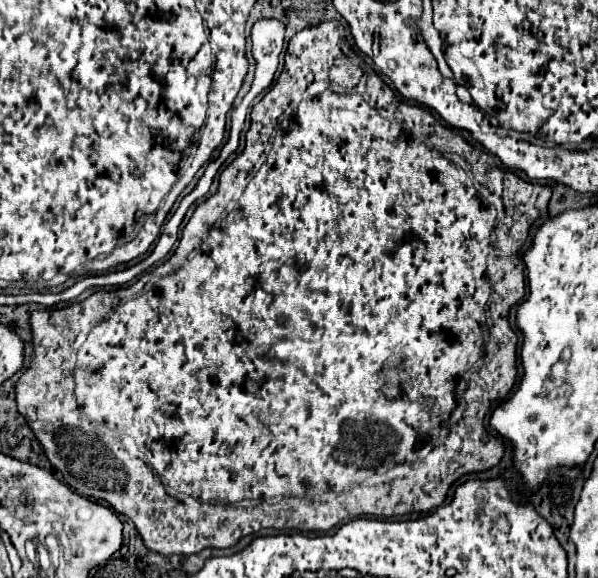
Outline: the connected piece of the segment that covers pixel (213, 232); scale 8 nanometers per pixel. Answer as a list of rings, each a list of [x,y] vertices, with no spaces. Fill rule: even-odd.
[[[329,20],[329,22],[323,22],[323,24],[319,24],[319,26],[313,26],[313,28],[305,28],[305,30],[301,30],[301,32],[297,32],[297,34],[295,34],[295,36],[293,36],[293,38],[291,38],[291,44],[289,44],[289,50],[287,50],[287,58],[285,58],[285,66],[283,66],[283,72],[281,72],[281,74],[279,74],[279,78],[277,78],[277,82],[275,82],[275,84],[273,84],[273,86],[271,86],[271,89],[270,89],[270,90],[269,90],[269,92],[267,92],[267,94],[265,94],[265,96],[263,96],[263,98],[261,98],[261,100],[259,100],[259,104],[255,104],[255,106],[253,106],[253,112],[251,112],[251,128],[249,128],[249,132],[247,132],[247,146],[245,146],[245,150],[243,150],[243,152],[241,152],[241,156],[237,156],[237,158],[235,158],[235,160],[233,160],[233,162],[231,162],[231,164],[229,164],[229,166],[227,166],[227,168],[225,168],[225,170],[223,170],[223,172],[221,172],[221,178],[219,178],[219,182],[221,182],[221,184],[219,184],[219,188],[217,188],[217,192],[215,192],[215,194],[213,194],[213,196],[211,196],[211,198],[207,198],[207,200],[205,200],[205,202],[201,202],[201,204],[199,204],[199,206],[197,206],[197,208],[195,208],[195,212],[193,212],[193,216],[191,216],[191,220],[189,220],[189,222],[187,222],[187,226],[185,226],[185,228],[183,228],[183,236],[181,236],[181,240],[179,240],[179,246],[177,246],[177,250],[175,250],[175,252],[173,252],[173,254],[171,254],[171,258],[169,258],[169,260],[165,260],[165,262],[163,262],[163,264],[159,264],[159,266],[157,266],[157,268],[153,268],[153,270],[151,270],[151,272],[147,272],[147,274],[143,274],[143,276],[141,276],[141,278],[139,278],[139,280],[137,280],[137,282],[135,282],[135,284],[131,284],[131,286],[127,286],[127,288],[119,288],[119,290],[101,290],[101,292],[95,292],[95,294],[91,294],[91,296],[89,296],[89,298],[85,298],[85,300],[83,300],[83,302],[77,302],[77,304],[71,304],[71,306],[67,306],[67,308],[59,308],[59,310],[39,310],[39,312],[33,312],[33,314],[31,314],[31,332],[33,332],[33,344],[35,344],[35,350],[33,350],[33,362],[31,362],[31,364],[29,364],[29,368],[27,368],[27,370],[25,370],[25,372],[23,372],[23,378],[19,378],[19,384],[17,384],[17,406],[19,406],[19,414],[23,414],[23,418],[25,418],[25,420],[27,420],[27,424],[29,424],[29,428],[31,428],[31,430],[33,430],[33,432],[35,432],[35,436],[37,436],[37,440],[39,440],[39,442],[41,442],[41,444],[43,444],[43,448],[45,448],[45,454],[47,454],[47,458],[49,458],[49,462],[51,462],[51,464],[53,464],[53,468],[55,468],[55,470],[57,470],[57,472],[61,472],[61,474],[63,474],[63,480],[65,480],[65,482],[67,482],[67,486],[71,486],[71,488],[73,488],[73,490],[75,490],[75,492],[77,492],[77,494],[81,494],[81,496],[87,496],[87,498],[97,498],[97,500],[105,500],[105,502],[107,502],[107,504],[111,504],[111,506],[113,506],[113,508],[115,508],[115,510],[117,510],[117,512],[119,512],[119,514],[125,514],[125,516],[127,516],[127,518],[129,518],[129,520],[131,520],[131,522],[133,522],[133,524],[135,524],[135,528],[137,528],[137,532],[139,532],[139,536],[141,536],[141,538],[143,538],[143,542],[145,542],[145,546],[147,546],[147,548],[149,548],[149,550],[153,550],[153,552],[159,552],[159,554],[165,554],[165,556],[173,556],[173,554],[179,554],[179,556],[191,556],[191,554],[195,554],[195,552],[201,552],[201,550],[203,550],[203,548],[229,548],[229,546],[235,546],[235,544],[237,544],[237,542],[239,542],[239,538],[243,538],[243,536],[247,536],[247,534],[253,534],[253,532],[259,532],[259,530],[261,530],[261,528],[275,528],[275,530],[279,530],[279,532],[327,532],[327,530],[331,530],[331,528],[333,528],[333,526],[337,526],[337,524],[339,524],[339,522],[343,522],[343,520],[345,520],[345,518],[357,518],[357,517],[360,517],[360,516],[365,516],[365,514],[369,514],[369,516],[375,516],[375,517],[383,517],[383,518],[389,518],[389,517],[394,517],[394,516],[403,516],[403,515],[407,515],[407,514],[415,514],[415,512],[419,512],[419,514],[421,514],[421,512],[423,512],[423,514],[425,514],[425,512],[429,512],[429,510],[433,510],[433,508],[437,508],[437,506],[441,506],[441,504],[443,504],[443,502],[445,502],[445,498],[447,498],[447,492],[449,492],[449,486],[451,486],[451,484],[453,484],[453,482],[455,482],[455,480],[457,480],[457,478],[461,478],[461,476],[463,476],[463,474],[471,474],[471,472],[479,472],[479,470],[487,470],[487,468],[493,468],[493,466],[497,466],[497,464],[499,464],[499,462],[501,462],[501,458],[503,458],[503,456],[505,456],[505,444],[503,444],[503,442],[501,442],[501,438],[497,438],[497,436],[493,436],[493,434],[491,434],[491,432],[489,432],[489,430],[485,430],[485,428],[483,428],[483,420],[485,420],[485,416],[487,416],[487,412],[489,412],[489,408],[491,408],[491,404],[493,404],[493,402],[497,402],[497,400],[505,400],[505,396],[507,396],[507,394],[509,394],[509,392],[511,392],[511,388],[513,388],[513,386],[515,386],[515,380],[517,380],[517,334],[515,334],[515,332],[513,332],[513,328],[511,328],[511,326],[509,326],[509,320],[507,320],[507,318],[509,318],[509,310],[511,310],[511,308],[513,308],[513,306],[515,306],[515,304],[519,304],[519,298],[523,298],[523,296],[525,296],[525,278],[523,278],[523,258],[521,258],[521,248],[523,248],[523,246],[525,246],[525,242],[527,242],[527,240],[529,240],[529,228],[531,228],[531,222],[529,222],[529,220],[537,220],[537,218],[539,218],[539,216],[543,216],[543,214],[545,214],[545,212],[547,212],[547,210],[537,210],[537,206],[549,206],[549,200],[551,200],[551,188],[547,188],[547,186],[541,186],[541,184],[533,184],[533,182],[527,182],[527,180],[521,180],[521,178],[519,178],[519,176],[517,176],[517,174],[513,174],[513,172],[509,172],[509,170],[501,170],[501,168],[497,168],[497,166],[495,166],[495,158],[493,158],[493,156],[491,156],[491,154],[487,154],[487,152],[485,152],[485,150],[481,150],[481,148],[479,148],[479,146],[475,146],[475,144],[471,144],[471,142],[467,142],[467,140],[465,140],[465,138],[463,138],[463,136],[461,136],[461,134],[459,134],[459,132],[457,132],[457,131],[455,131],[455,130],[453,130],[453,129],[452,129],[452,128],[451,128],[451,130],[449,130],[449,126],[441,126],[441,123],[440,123],[440,122],[439,122],[439,120],[438,120],[438,119],[437,119],[437,118],[435,118],[435,116],[433,116],[433,114],[431,114],[431,113],[430,113],[430,112],[429,112],[429,111],[428,111],[428,110],[427,110],[427,109],[425,109],[425,108],[423,108],[423,107],[421,107],[421,106],[415,106],[415,105],[414,105],[414,106],[409,106],[409,104],[405,104],[405,102],[401,102],[401,100],[399,100],[399,98],[397,98],[397,96],[395,96],[395,92],[393,92],[393,90],[391,90],[391,88],[389,88],[389,86],[387,86],[387,84],[385,84],[385,82],[383,82],[383,80],[381,80],[381,78],[379,78],[379,76],[377,76],[377,72],[375,72],[375,70],[373,70],[373,68],[371,68],[371,66],[369,66],[369,64],[367,64],[367,62],[365,62],[365,60],[363,60],[363,58],[361,58],[361,56],[359,56],[359,54],[357,54],[357,52],[355,52],[355,50],[353,50],[353,46],[351,46],[351,44],[349,44],[349,42],[347,42],[347,38],[345,38],[345,28],[343,28],[343,24],[341,24],[341,22],[337,22],[337,20]],[[481,172],[483,172],[483,180],[489,180],[489,182],[493,182],[493,186],[495,186],[495,192],[497,192],[497,194],[499,194],[499,196],[501,196],[501,200],[503,200],[503,204],[505,204],[505,218],[503,218],[503,220],[501,220],[501,222],[499,222],[499,224],[497,224],[497,228],[495,228],[495,216],[497,216],[497,212],[495,212],[495,206],[493,206],[493,204],[491,204],[491,202],[487,202],[487,200],[485,200],[485,198],[481,198],[481,196],[479,196],[479,194],[481,194],[481,192],[479,192],[479,186],[477,186],[477,178],[481,178]],[[493,248],[495,248],[495,276],[493,276],[493,278],[491,278],[491,282],[493,282],[493,284],[489,284],[489,278],[487,278],[487,256],[489,256],[489,252],[491,252],[491,250],[493,250]],[[487,302],[489,302],[489,310],[491,310],[491,318],[493,318],[493,320],[495,320],[495,322],[493,322],[493,326],[491,326],[491,330],[489,330],[489,336],[487,336],[487,344],[485,344],[485,328],[487,328],[487,316],[485,316],[485,306],[487,306]],[[483,350],[485,350],[485,360],[487,360],[487,364],[485,364],[485,368],[481,368],[481,370],[479,370],[479,374],[477,374],[477,376],[473,376],[473,380],[471,380],[471,382],[469,382],[469,388],[467,388],[467,372],[469,372],[469,370],[473,370],[473,368],[475,368],[475,364],[477,364],[477,362],[479,362],[479,360],[481,360],[481,356],[483,356]],[[463,394],[465,394],[465,400],[467,400],[467,410],[465,410],[465,414],[463,414],[463,420],[461,420],[461,422],[459,422],[459,424],[455,424],[455,423],[457,423],[457,422],[458,422],[458,421],[459,421],[459,420],[460,420],[460,419],[461,419],[461,418],[462,418],[462,407],[461,407],[461,409],[460,409],[460,404],[461,404],[461,400],[463,400]]]

